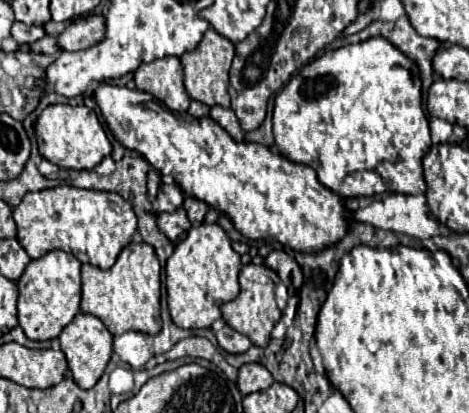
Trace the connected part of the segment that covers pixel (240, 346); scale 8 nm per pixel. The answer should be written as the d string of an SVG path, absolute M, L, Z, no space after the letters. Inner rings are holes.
M223 326L215 336L217 336L219 346L221 346L225 352L229 352L229 354L243 354L243 352L247 352L249 346L251 346L251 340L249 340L247 336L235 332L235 330L229 328L229 326Z

